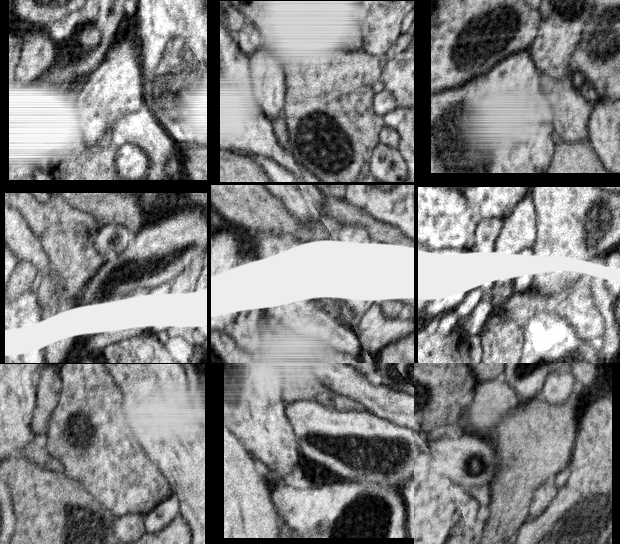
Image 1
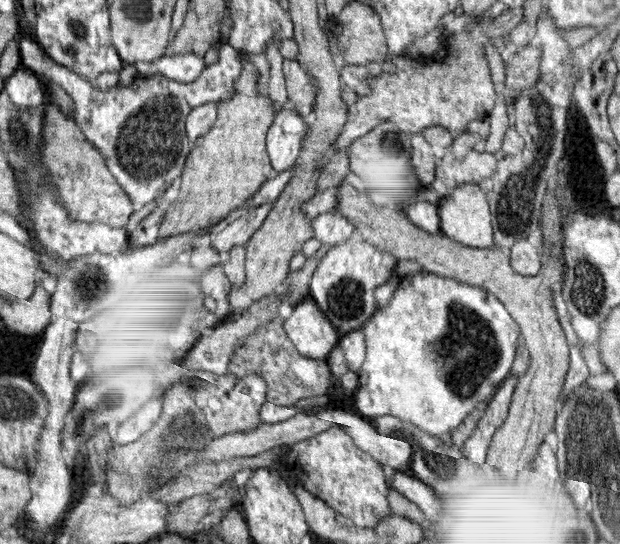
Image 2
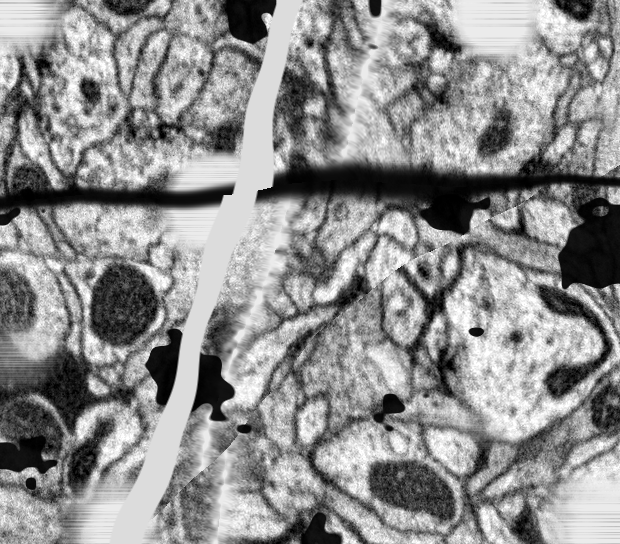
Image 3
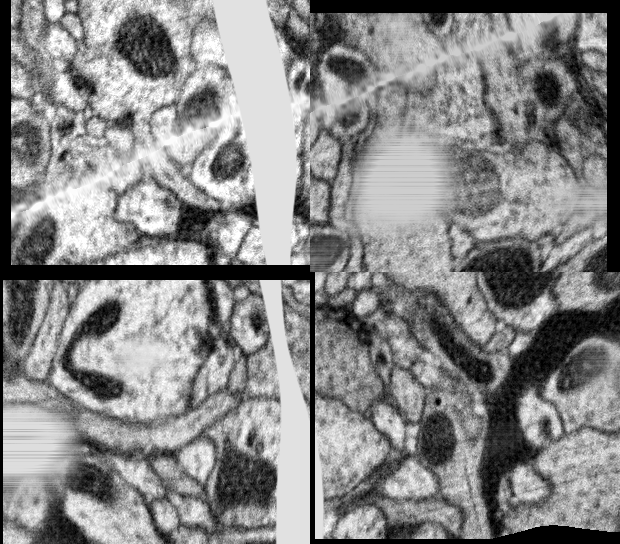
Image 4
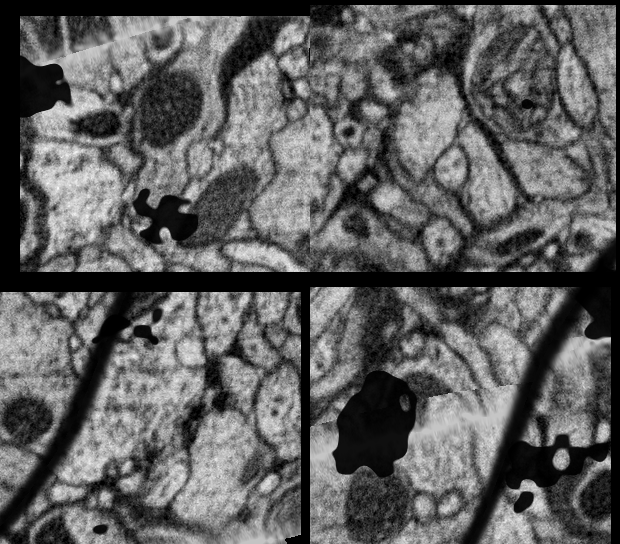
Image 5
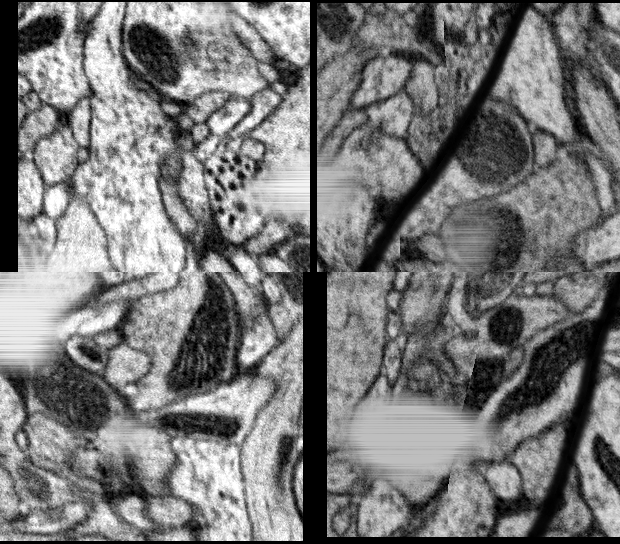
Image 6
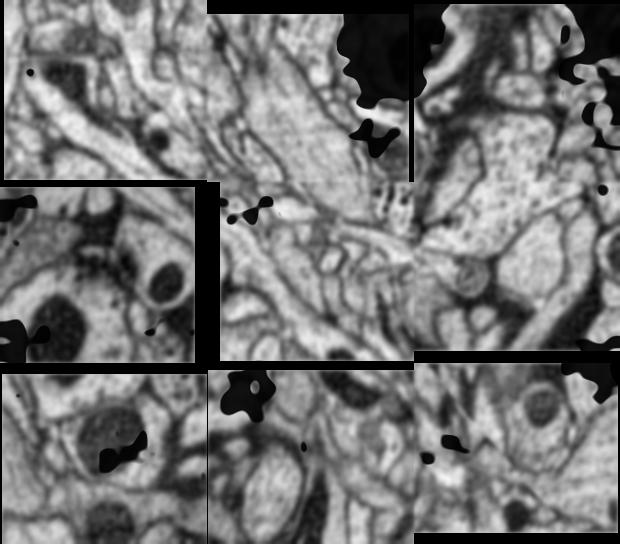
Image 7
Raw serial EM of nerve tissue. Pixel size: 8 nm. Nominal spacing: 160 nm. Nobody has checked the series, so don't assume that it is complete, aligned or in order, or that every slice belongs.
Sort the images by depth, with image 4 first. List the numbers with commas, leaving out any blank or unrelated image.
4, 3, 2, 7, 6, 5, 1

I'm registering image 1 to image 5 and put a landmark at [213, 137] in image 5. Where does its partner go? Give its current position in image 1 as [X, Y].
[554, 477]

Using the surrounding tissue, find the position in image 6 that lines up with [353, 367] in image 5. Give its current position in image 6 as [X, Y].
[551, 103]

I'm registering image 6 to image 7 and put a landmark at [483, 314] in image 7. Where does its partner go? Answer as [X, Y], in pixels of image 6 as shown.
[112, 344]

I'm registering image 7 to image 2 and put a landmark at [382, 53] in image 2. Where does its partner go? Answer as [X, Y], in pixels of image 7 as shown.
[151, 39]

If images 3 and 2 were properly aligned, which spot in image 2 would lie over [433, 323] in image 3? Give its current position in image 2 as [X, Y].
[348, 347]

